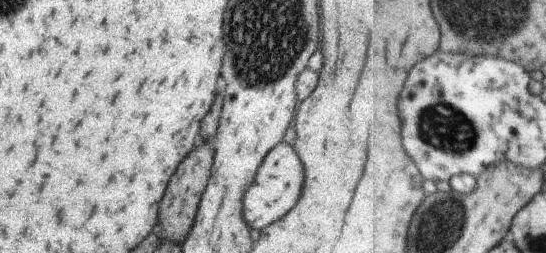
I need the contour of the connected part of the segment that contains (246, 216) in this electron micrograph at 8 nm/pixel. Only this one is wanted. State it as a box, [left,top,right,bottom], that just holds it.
[243,143,303,229]

